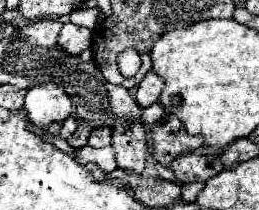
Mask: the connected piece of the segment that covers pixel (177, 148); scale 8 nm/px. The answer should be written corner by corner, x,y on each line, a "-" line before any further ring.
169,115
165,123
157,125
151,131
151,141
153,141
153,155
161,165
169,165
177,155
193,151
203,145
203,139
189,135
181,125
181,121
175,119
175,115

